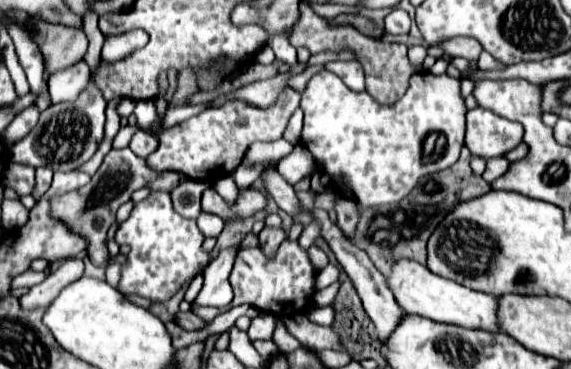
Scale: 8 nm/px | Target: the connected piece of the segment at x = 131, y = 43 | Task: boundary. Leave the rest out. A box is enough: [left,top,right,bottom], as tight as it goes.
[101,32,147,60]

